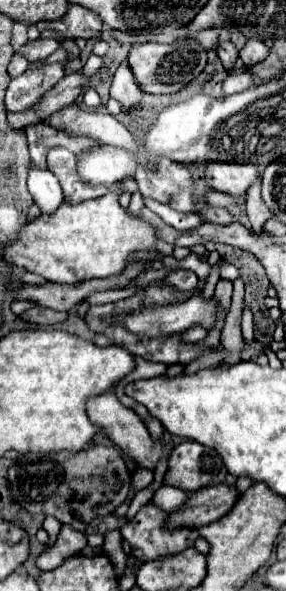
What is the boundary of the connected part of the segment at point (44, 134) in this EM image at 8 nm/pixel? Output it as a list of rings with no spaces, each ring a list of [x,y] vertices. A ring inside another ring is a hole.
[[[31,124],[25,128],[27,140],[29,140],[29,152],[31,162],[35,168],[45,170],[47,168],[47,154],[55,148],[65,148],[71,152],[85,150],[85,146],[91,146],[95,140],[89,138],[65,138],[65,134],[57,134],[57,130],[47,128],[45,124]]]

